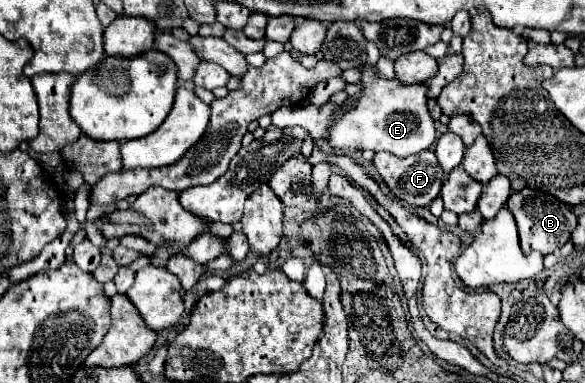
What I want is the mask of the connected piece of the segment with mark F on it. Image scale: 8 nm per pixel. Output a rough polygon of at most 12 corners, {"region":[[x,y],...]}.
{"region":[[432,150],[372,164],[392,194],[424,206],[440,194],[444,172]]}

